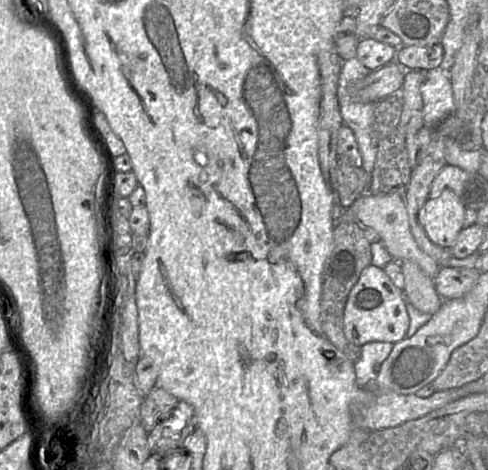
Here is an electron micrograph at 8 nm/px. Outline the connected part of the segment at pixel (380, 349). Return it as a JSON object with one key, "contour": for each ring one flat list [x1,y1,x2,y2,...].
{"contour":[[374,341,368,342,361,346,361,355,355,366,356,383,360,387,370,386,374,384,377,370,388,357,394,343]]}

